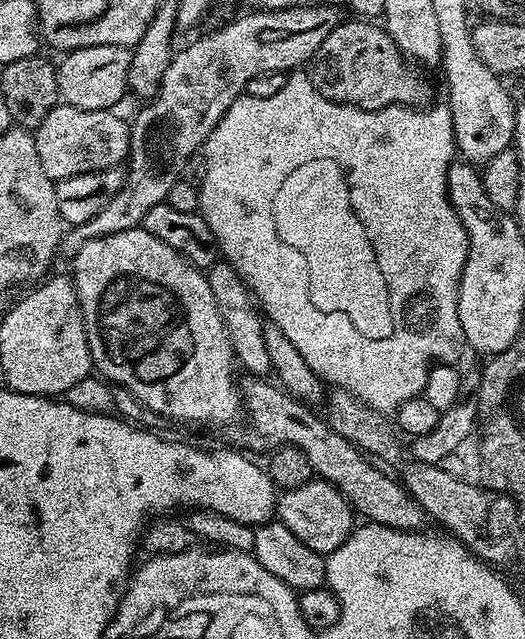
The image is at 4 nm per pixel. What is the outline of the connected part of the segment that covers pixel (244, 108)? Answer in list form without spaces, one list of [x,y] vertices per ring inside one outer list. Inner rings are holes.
[[[293,71],[285,79],[281,89],[275,90],[270,97],[237,97],[211,131],[203,146],[205,174],[199,180],[199,212],[215,235],[220,256],[231,267],[235,267],[268,324],[279,327],[279,331],[287,335],[299,355],[307,359],[307,367],[311,367],[311,371],[315,371],[322,382],[329,384],[330,381],[330,386],[346,389],[372,409],[389,415],[407,399],[424,394],[427,375],[434,365],[460,362],[461,352],[467,349],[463,327],[459,323],[457,292],[461,286],[461,272],[469,240],[447,191],[447,171],[455,160],[451,111],[445,103],[434,104],[428,111],[407,105],[388,105],[386,109],[356,109],[353,105],[340,105],[319,95],[308,72]]]

